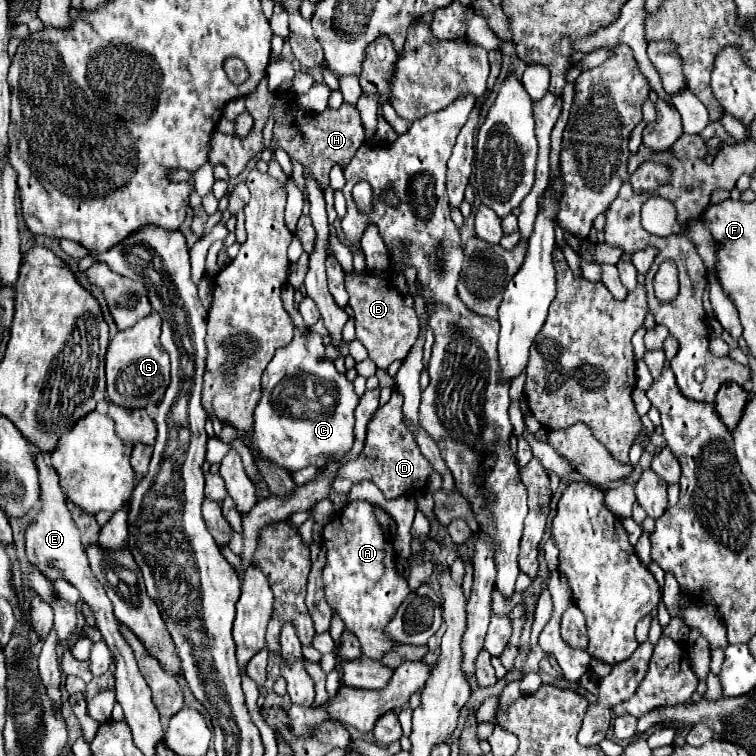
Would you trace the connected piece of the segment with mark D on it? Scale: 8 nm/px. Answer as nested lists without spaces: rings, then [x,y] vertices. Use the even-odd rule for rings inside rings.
[[[394,391],[392,399],[384,407],[380,407],[374,413],[374,417],[370,419],[362,453],[354,461],[344,465],[338,471],[338,477],[350,479],[352,483],[360,483],[360,481],[368,479],[380,487],[380,491],[384,493],[386,499],[396,499],[400,495],[406,495],[406,493],[426,487],[430,473],[432,473],[432,465],[420,453],[420,449],[414,441],[414,435],[404,425],[402,395],[398,391]]]

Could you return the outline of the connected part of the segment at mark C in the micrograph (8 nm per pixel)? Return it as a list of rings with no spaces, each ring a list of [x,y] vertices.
[[[298,329],[290,345],[276,351],[272,361],[268,363],[262,375],[262,397],[254,409],[254,431],[242,433],[234,431],[232,427],[224,427],[220,439],[224,443],[232,443],[234,439],[242,439],[246,435],[250,439],[250,451],[254,453],[254,465],[258,467],[260,461],[270,461],[288,469],[290,473],[300,471],[308,465],[326,467],[332,457],[344,457],[354,445],[354,411],[360,403],[360,397],[354,391],[354,385],[334,367],[332,359],[324,357],[326,347],[322,343],[322,335],[306,329]]]

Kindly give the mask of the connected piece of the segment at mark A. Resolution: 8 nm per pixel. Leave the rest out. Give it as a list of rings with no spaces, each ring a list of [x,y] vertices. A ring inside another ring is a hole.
[[[368,501],[348,503],[324,527],[322,537],[326,547],[326,567],[322,571],[326,599],[344,619],[348,631],[358,637],[364,647],[364,655],[370,659],[382,659],[384,653],[396,647],[384,629],[396,615],[402,601],[410,595],[406,579],[396,569],[394,545],[384,535],[384,529],[376,519],[374,505]]]

